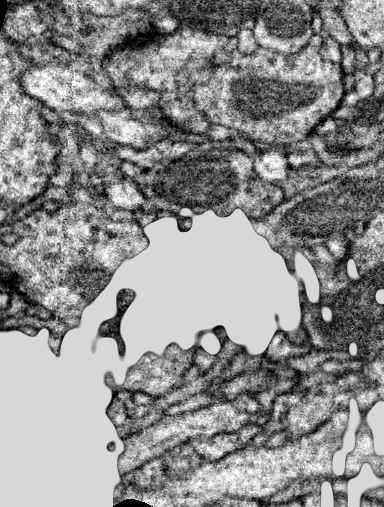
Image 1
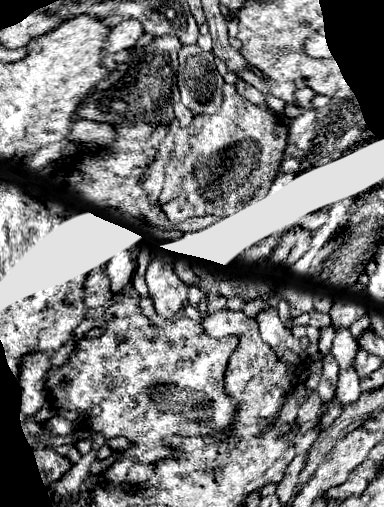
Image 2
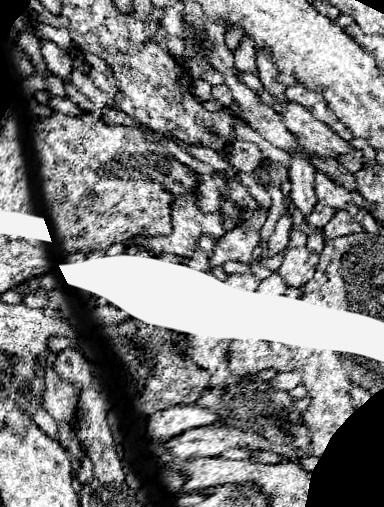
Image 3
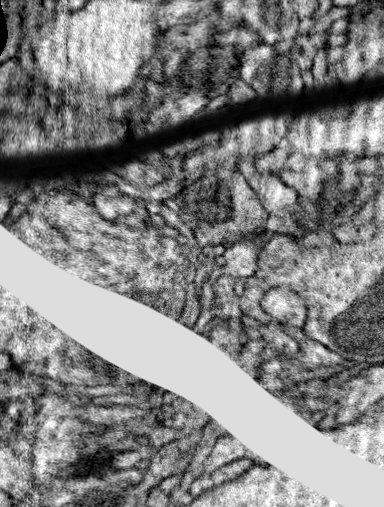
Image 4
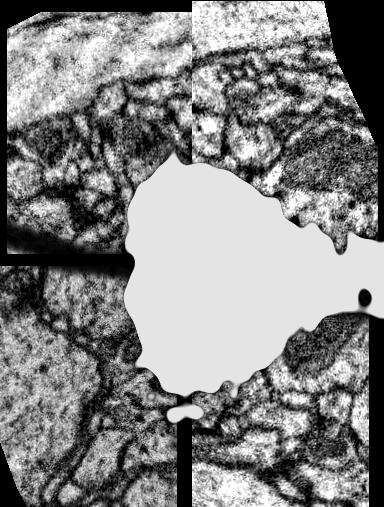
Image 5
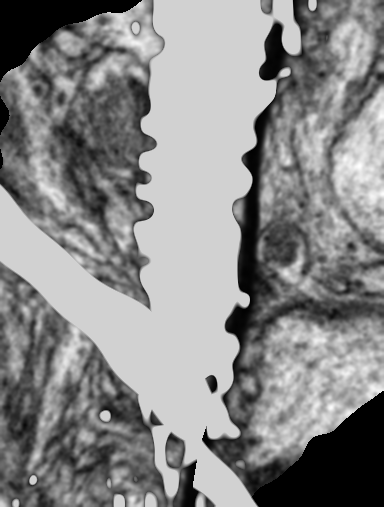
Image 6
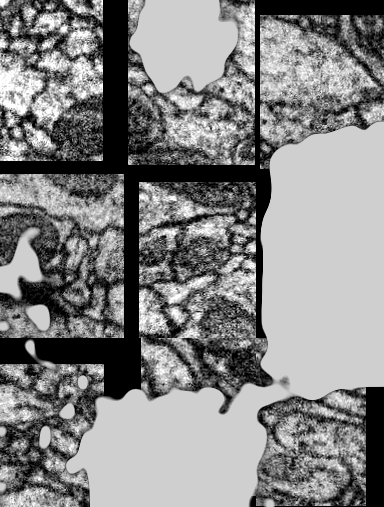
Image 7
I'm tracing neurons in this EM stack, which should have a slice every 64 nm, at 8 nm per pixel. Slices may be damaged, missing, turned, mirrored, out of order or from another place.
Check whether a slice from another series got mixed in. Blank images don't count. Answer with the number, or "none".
none

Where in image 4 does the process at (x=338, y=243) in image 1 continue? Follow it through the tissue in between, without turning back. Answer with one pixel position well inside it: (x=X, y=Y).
(x=316, y=239)

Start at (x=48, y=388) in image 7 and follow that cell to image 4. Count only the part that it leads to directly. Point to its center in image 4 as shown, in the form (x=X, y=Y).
(x=285, y=306)

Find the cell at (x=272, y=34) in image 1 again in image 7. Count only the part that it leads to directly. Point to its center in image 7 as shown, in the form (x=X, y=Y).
(x=85, y=42)

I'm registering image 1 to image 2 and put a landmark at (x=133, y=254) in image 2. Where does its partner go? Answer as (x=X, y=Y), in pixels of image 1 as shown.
(x=98, y=159)

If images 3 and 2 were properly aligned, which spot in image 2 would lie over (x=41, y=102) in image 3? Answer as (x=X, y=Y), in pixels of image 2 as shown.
(x=88, y=441)

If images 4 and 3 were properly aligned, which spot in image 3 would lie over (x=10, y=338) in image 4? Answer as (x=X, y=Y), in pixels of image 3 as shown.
(x=66, y=134)

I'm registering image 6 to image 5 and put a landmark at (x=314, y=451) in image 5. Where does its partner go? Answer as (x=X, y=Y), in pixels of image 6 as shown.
(x=320, y=89)

